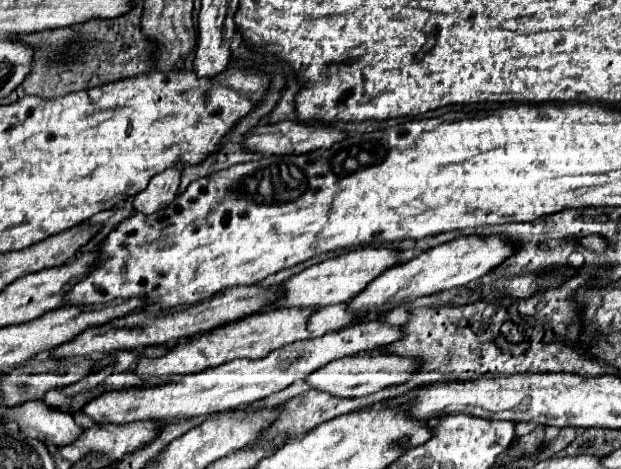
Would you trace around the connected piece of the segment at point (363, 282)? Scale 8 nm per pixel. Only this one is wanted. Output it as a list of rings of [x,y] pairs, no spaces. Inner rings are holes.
[[[364,247],[356,251],[342,253],[338,257],[326,259],[322,263],[316,263],[302,273],[290,277],[290,281],[284,283],[286,293],[280,297],[282,307],[310,307],[310,305],[334,305],[340,301],[348,301],[362,293],[368,283],[372,283],[378,275],[382,275],[386,269],[396,265],[400,261],[400,251],[388,249],[388,247]]]

